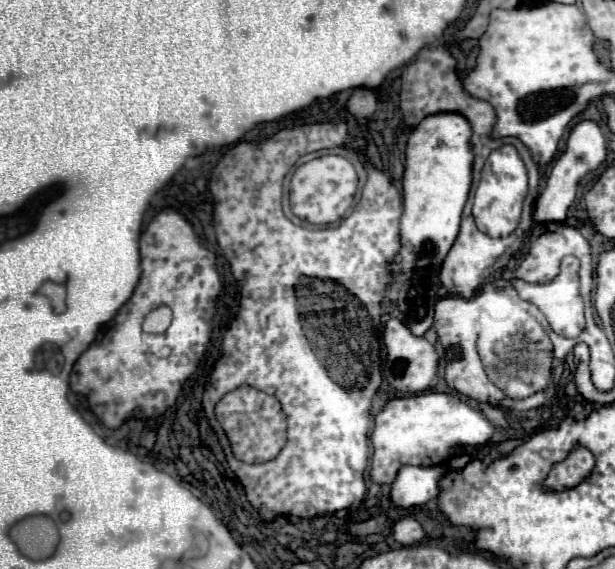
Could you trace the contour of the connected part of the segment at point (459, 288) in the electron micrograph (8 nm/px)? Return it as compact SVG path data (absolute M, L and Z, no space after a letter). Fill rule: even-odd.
M468 201L468 205L464 207L464 213L462 213L462 225L460 225L460 233L448 253L448 257L444 259L442 263L442 271L440 271L440 281L444 287L448 287L450 293L454 295L460 295L460 297L472 297L476 293L476 289L486 281L486 271L496 263L496 259L506 253L506 249L514 243L516 235L510 235L506 239L492 239L488 237L486 233L482 233L474 219L472 219L472 201Z

